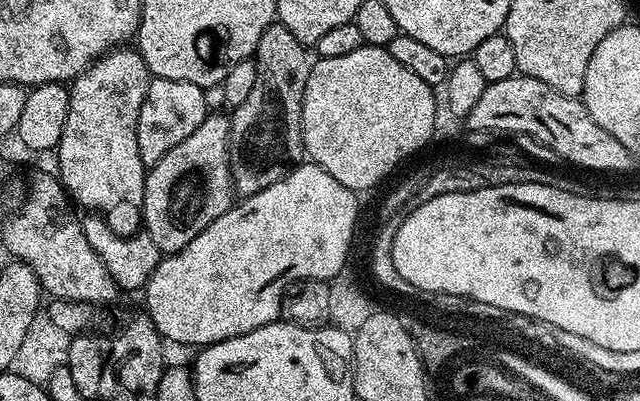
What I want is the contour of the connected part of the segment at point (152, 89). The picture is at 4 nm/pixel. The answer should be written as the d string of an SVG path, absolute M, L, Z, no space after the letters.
M151 77L148 80L145 103L141 103L141 115L137 115L137 151L141 151L144 166L150 167L161 159L165 159L165 155L169 155L169 151L173 151L173 147L177 147L177 143L189 139L189 135L193 135L193 131L197 131L201 127L203 120L209 116L207 97L208 94L199 85L185 83L181 79Z

